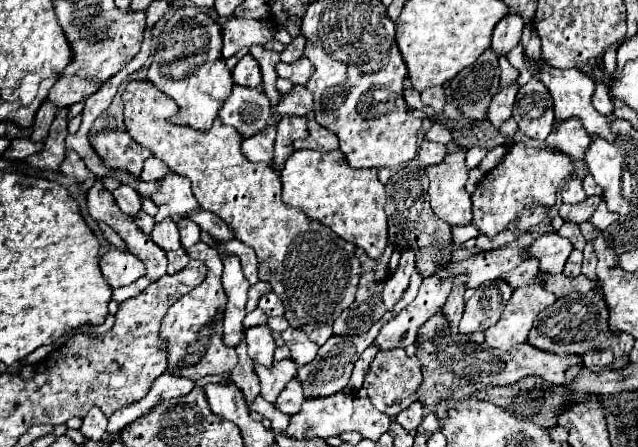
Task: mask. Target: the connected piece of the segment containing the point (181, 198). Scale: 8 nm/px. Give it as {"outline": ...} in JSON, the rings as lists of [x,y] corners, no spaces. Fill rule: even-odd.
{"outline":[[[167,174],[163,178],[163,186],[151,196],[151,200],[159,208],[159,212],[153,216],[157,223],[167,216],[191,218],[191,214],[201,208],[191,192],[191,182],[185,182],[185,178],[179,174]]]}

